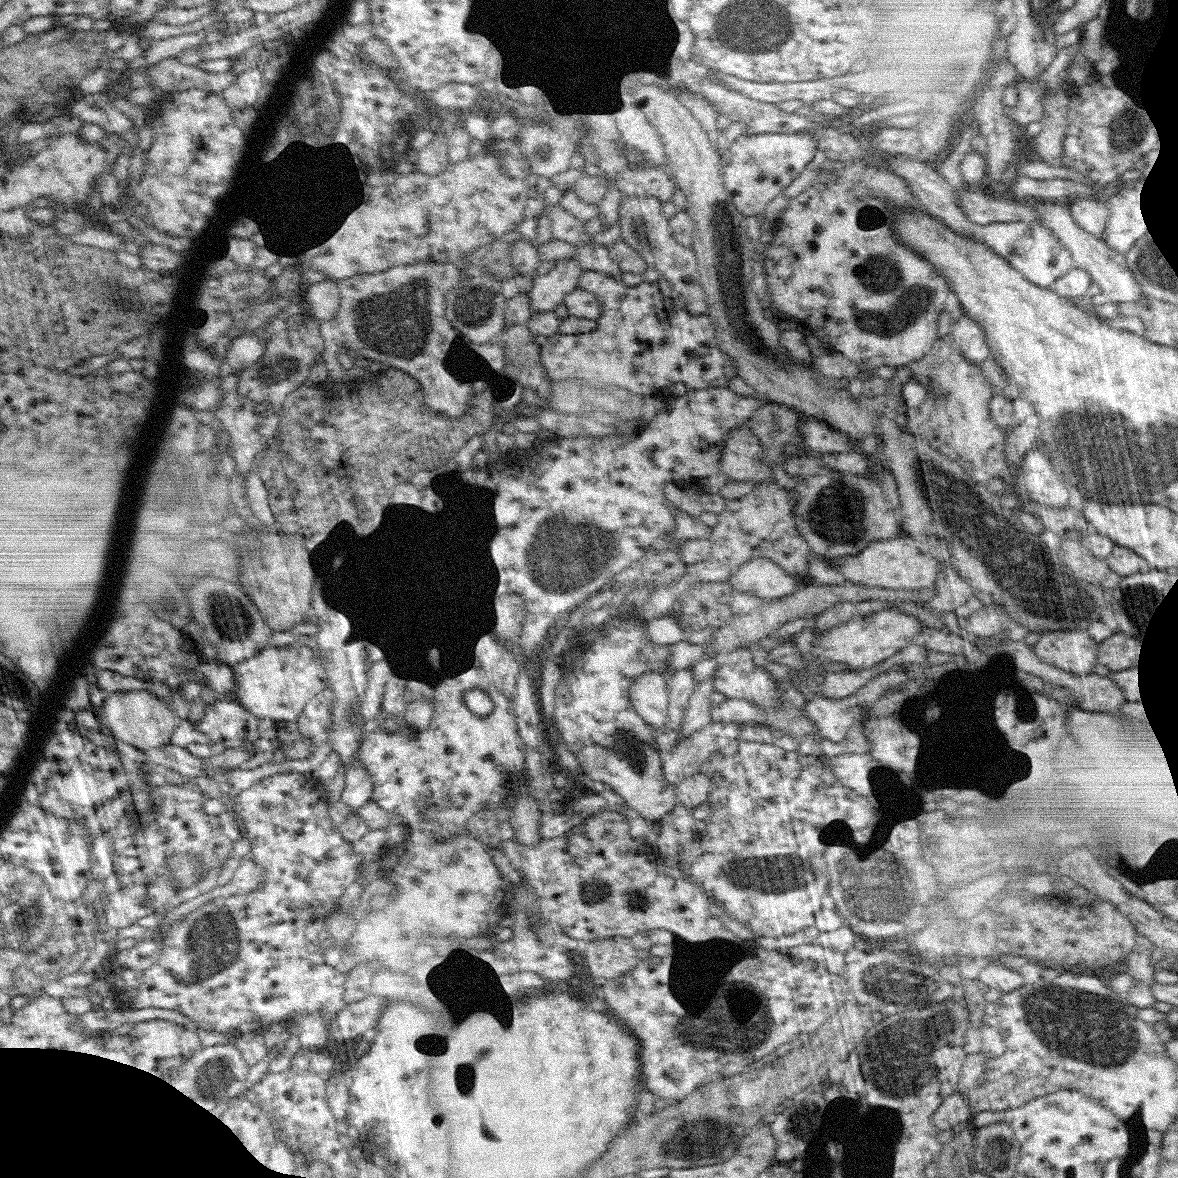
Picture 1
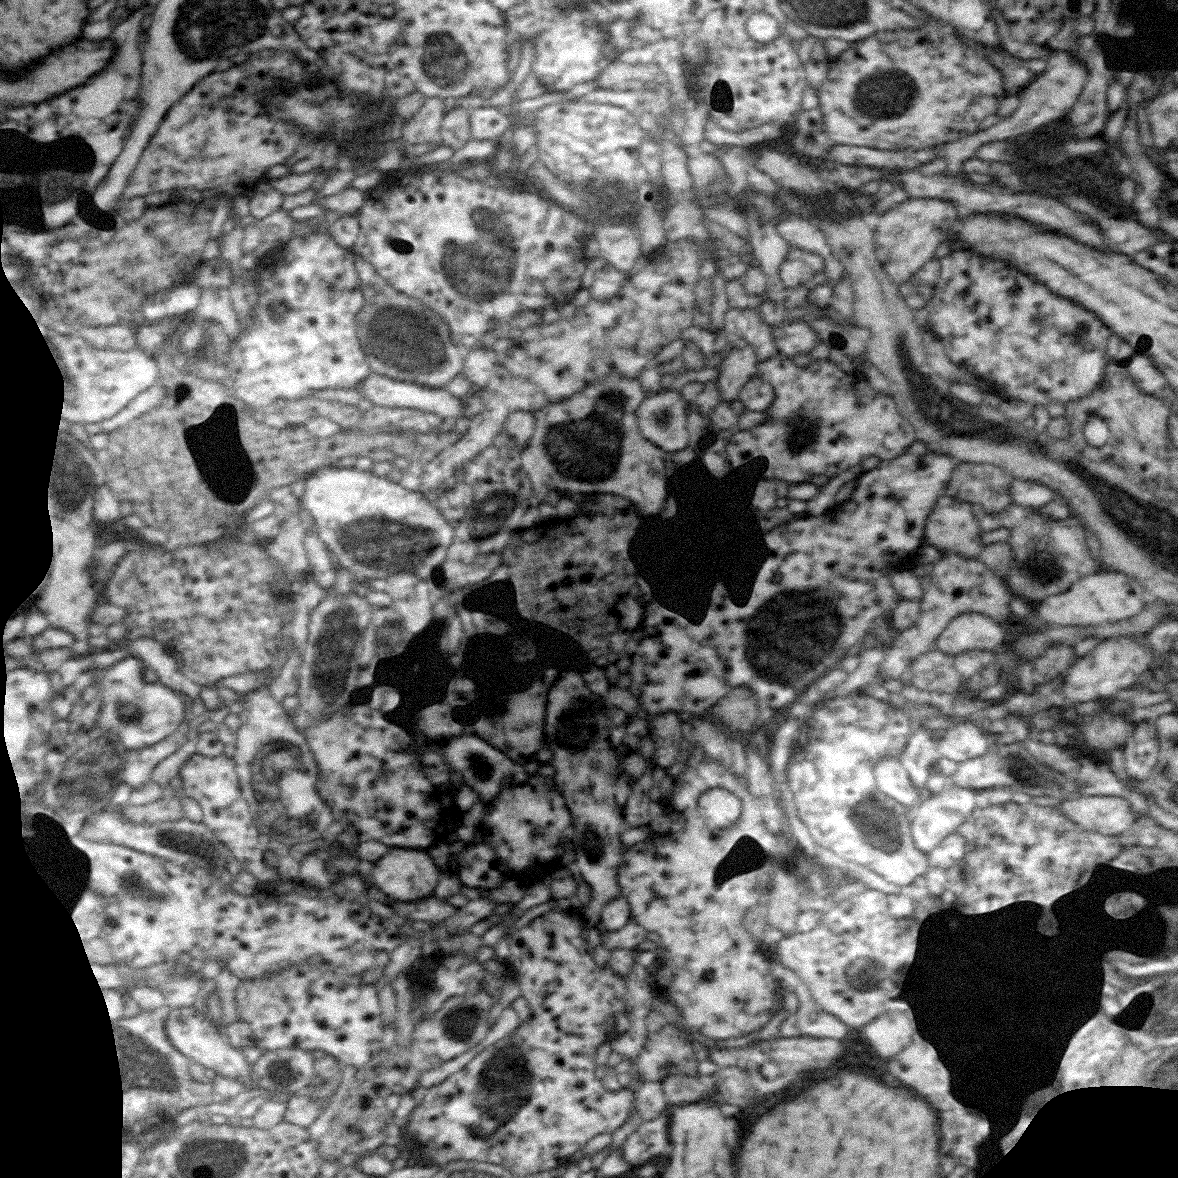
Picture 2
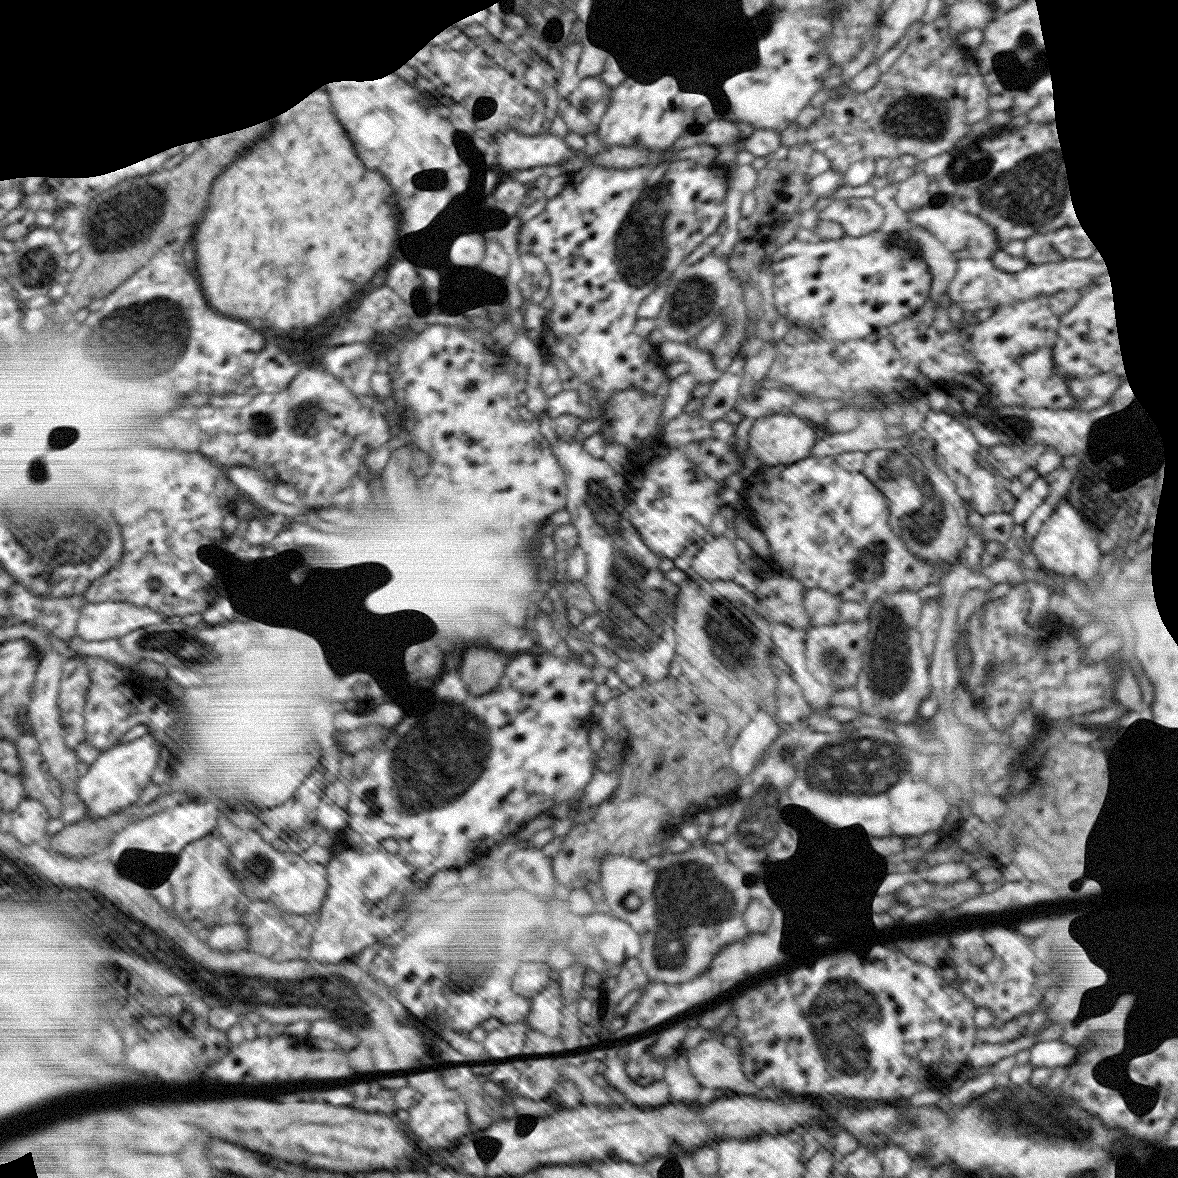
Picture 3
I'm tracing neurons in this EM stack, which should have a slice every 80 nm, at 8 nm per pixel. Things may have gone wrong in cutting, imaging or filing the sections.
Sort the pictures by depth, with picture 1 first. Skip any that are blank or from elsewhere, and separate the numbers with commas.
1, 2, 3

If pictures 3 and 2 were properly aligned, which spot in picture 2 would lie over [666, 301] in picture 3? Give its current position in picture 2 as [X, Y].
[488, 1021]

